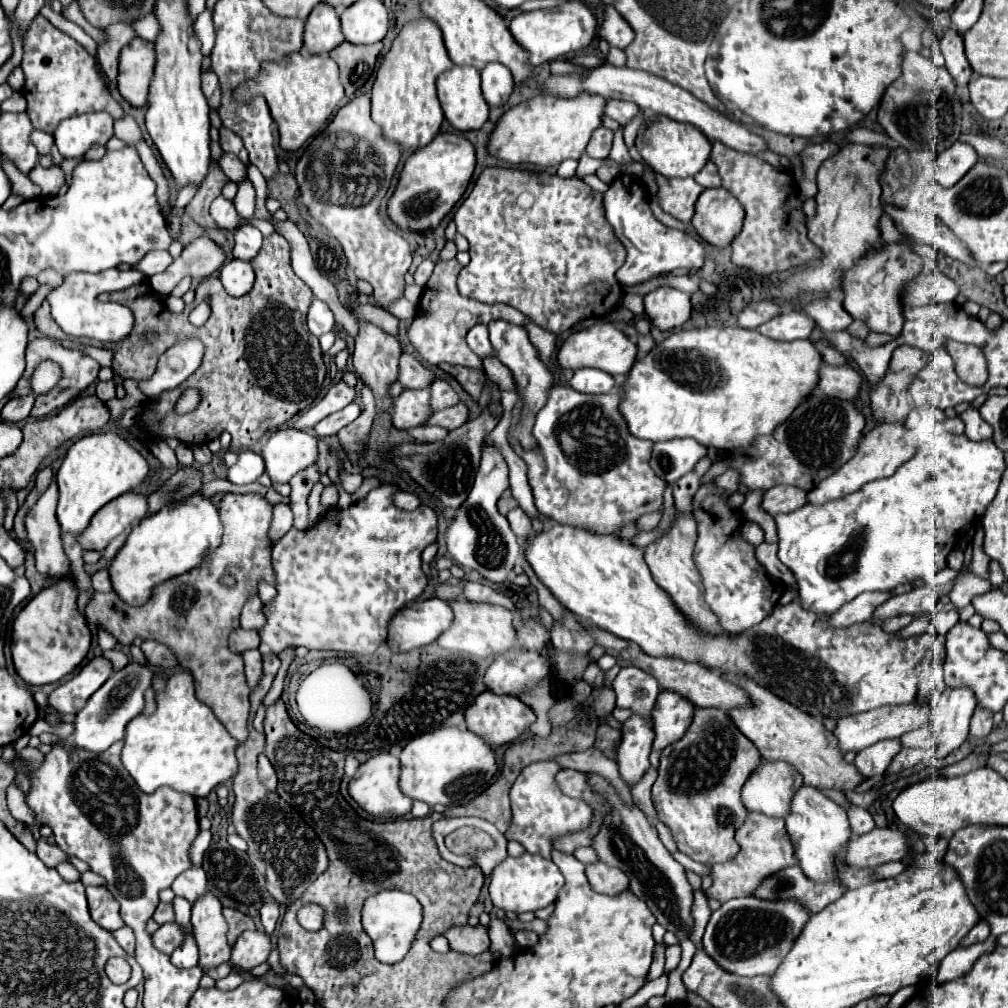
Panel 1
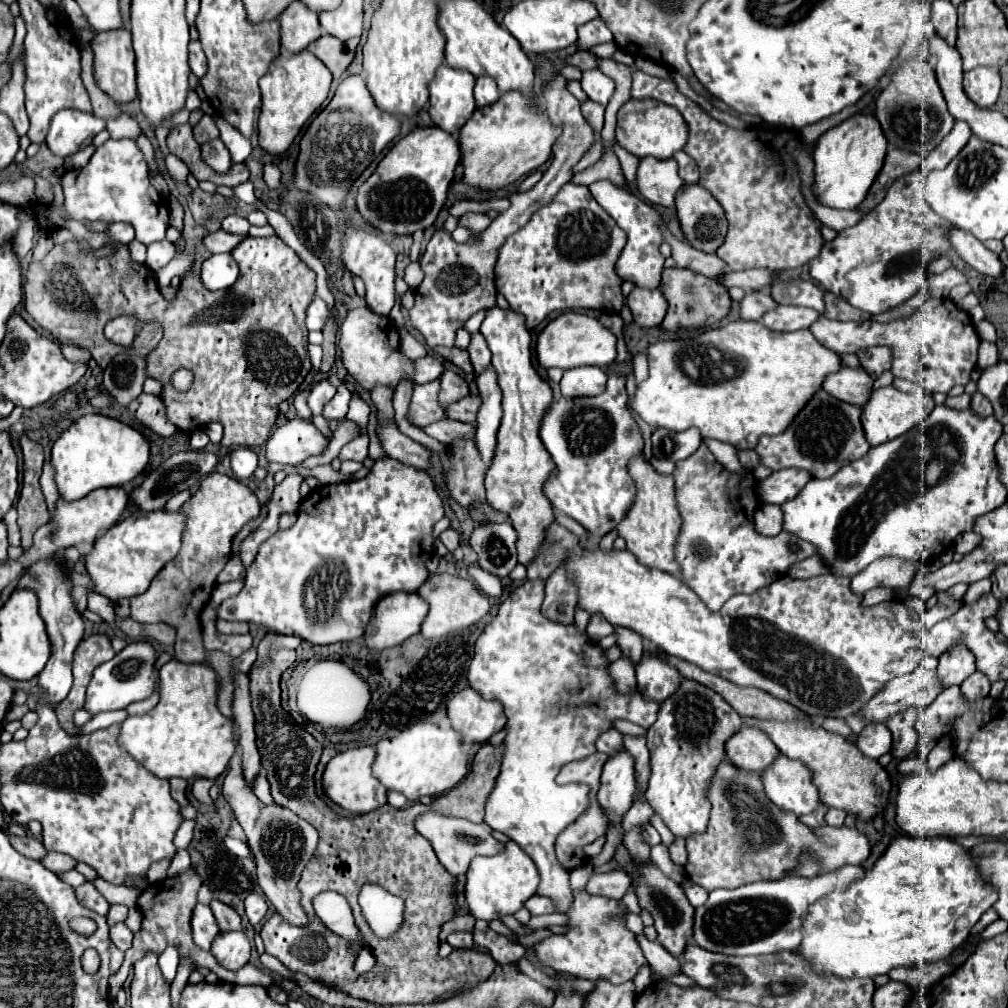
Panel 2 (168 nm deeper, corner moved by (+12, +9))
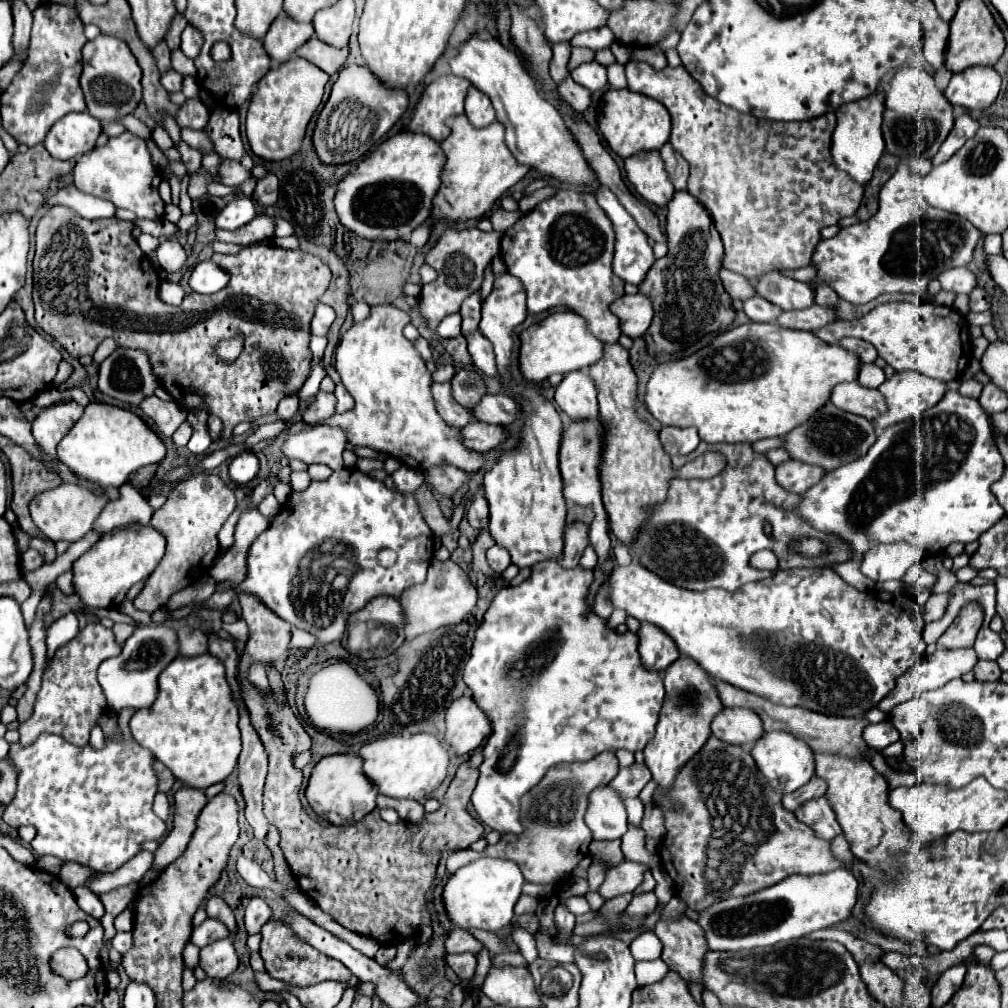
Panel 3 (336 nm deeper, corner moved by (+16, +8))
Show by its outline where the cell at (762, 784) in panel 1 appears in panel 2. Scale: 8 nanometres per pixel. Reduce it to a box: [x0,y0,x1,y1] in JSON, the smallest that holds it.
[726,725,778,773]

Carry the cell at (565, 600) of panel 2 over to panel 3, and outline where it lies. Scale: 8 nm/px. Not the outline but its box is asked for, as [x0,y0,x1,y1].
[558,522,588,568]

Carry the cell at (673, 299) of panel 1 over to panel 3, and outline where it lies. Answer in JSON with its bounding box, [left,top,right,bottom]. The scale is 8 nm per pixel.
[612,294,654,338]

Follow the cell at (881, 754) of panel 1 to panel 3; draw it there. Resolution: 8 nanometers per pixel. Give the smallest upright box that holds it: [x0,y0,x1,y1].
[862,720,900,750]

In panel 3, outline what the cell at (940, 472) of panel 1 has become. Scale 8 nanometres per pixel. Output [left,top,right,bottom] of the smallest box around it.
[796,392,1004,560]

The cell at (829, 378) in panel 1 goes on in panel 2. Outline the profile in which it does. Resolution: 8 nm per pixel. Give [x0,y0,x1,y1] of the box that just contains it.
[822,367,874,407]

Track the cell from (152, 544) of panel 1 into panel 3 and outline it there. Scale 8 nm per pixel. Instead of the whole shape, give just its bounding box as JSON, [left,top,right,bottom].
[72,524,164,608]

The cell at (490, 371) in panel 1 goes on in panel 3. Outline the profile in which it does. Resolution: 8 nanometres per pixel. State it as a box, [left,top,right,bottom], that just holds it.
[436,314,460,338]

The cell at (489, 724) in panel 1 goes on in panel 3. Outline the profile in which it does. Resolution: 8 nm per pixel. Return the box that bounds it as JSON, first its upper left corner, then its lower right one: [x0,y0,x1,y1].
[446,696,490,754]

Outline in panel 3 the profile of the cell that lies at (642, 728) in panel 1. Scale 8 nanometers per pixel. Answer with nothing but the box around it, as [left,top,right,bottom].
[586,784,628,840]

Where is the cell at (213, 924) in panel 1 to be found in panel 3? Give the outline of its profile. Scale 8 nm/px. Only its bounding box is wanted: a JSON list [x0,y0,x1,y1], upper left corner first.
[190,918,230,948]

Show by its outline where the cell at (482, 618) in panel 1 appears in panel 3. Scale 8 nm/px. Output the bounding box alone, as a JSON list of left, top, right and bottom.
[400,560,478,640]

